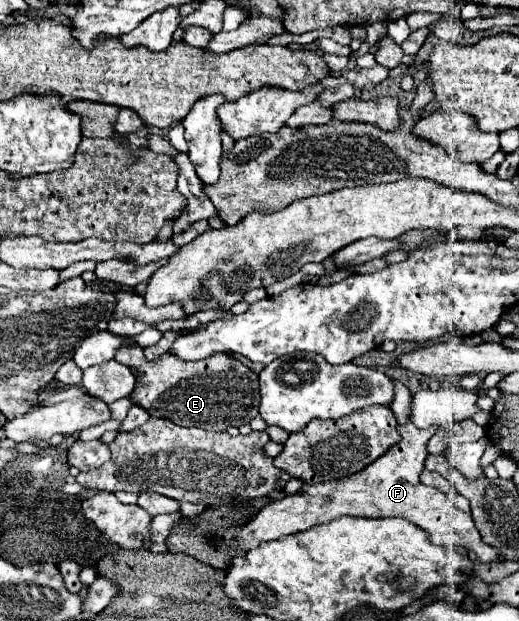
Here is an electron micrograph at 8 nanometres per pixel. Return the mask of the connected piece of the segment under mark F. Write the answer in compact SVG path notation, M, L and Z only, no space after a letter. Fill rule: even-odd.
M409 416L403 428L399 428L401 440L393 444L393 448L389 448L373 464L365 466L361 472L347 478L319 482L319 484L303 484L299 492L285 496L281 500L275 500L267 504L265 508L261 508L259 516L253 518L247 524L247 528L241 528L241 530L235 528L233 532L229 532L229 542L243 550L251 550L261 542L277 540L281 536L307 530L315 524L335 520L343 514L361 516L361 518L399 516L423 528L431 536L433 544L437 546L463 546L471 550L473 554L477 554L477 558L483 564L503 562L501 552L481 540L481 534L473 524L471 512L459 510L445 492L439 492L437 488L421 484L419 476L427 458L425 446L435 432L437 432L435 428L423 428L423 430L417 428Z

